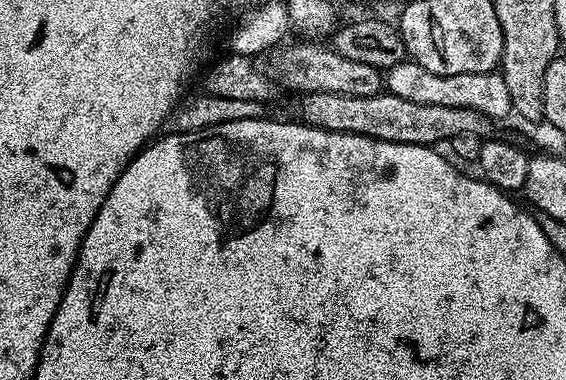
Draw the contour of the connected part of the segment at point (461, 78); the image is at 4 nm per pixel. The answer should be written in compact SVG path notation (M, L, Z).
M414 61L396 63L386 71L386 91L389 95L406 97L408 101L418 101L426 105L446 105L447 107L465 107L484 115L496 115L499 111L512 111L510 89L506 87L503 74L496 71L482 73L458 73L457 75L439 75L427 71Z

